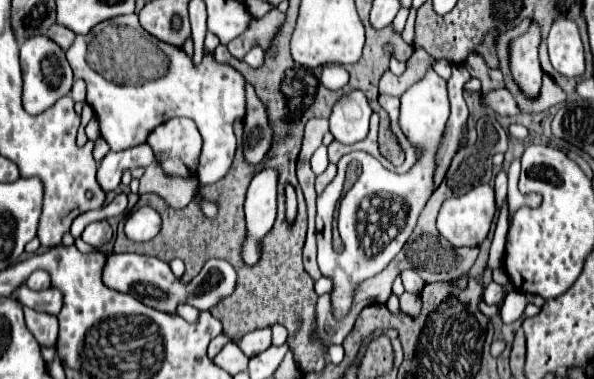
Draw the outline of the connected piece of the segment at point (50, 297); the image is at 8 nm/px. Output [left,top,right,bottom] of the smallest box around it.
[16,285,62,315]

